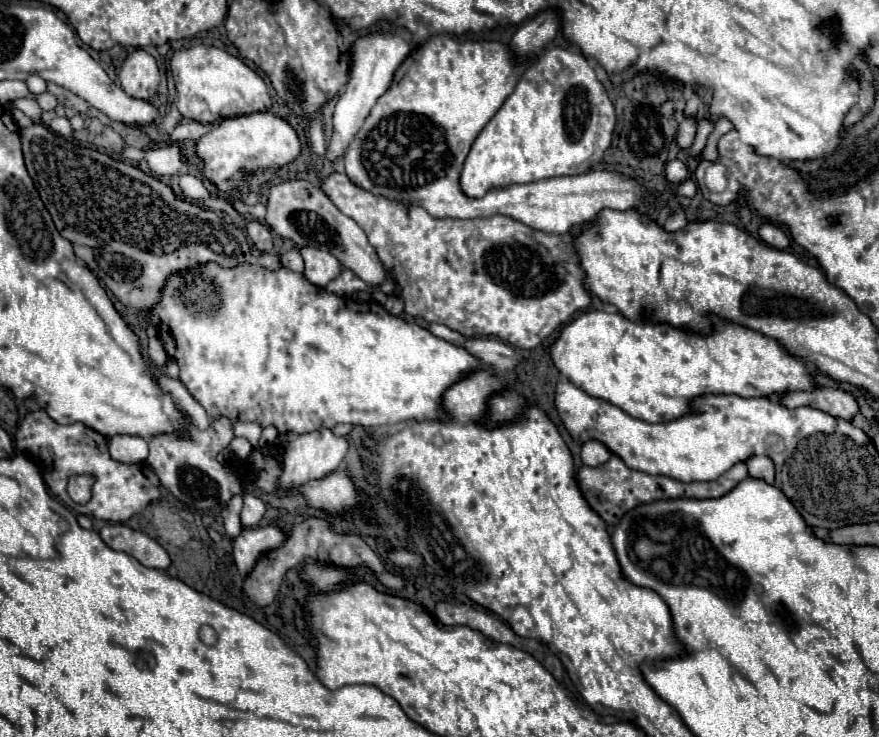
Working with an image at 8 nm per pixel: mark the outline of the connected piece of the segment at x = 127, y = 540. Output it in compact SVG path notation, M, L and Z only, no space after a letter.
M107 523L101 531L99 531L101 539L115 551L123 551L131 557L135 557L141 565L145 567L153 567L153 569L167 569L169 567L169 555L167 551L153 541L151 537L147 537L145 533L133 531L121 523Z

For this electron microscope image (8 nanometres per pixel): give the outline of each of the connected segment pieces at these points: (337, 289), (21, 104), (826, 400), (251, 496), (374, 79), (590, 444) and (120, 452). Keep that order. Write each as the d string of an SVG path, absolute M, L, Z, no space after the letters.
M343 267L341 275L337 279L333 279L333 283L327 283L325 289L331 293L337 293L341 297L349 297L355 291L365 289L365 283L361 283L361 279L357 279L357 275L353 275L353 271L345 271L345 267Z
M17 99L17 101L13 101L13 107L21 109L27 117L31 117L35 125L43 123L43 119L41 119L41 107L33 99Z
M815 387L813 391L785 391L779 403L789 409L811 405L815 409L821 409L833 417L841 417L847 421L859 411L857 401L851 393L833 387Z
M247 491L243 495L245 499L245 505L243 505L243 511L241 511L241 523L245 527L253 527L259 523L259 519L263 517L265 513L265 503L261 501L261 497L257 497L253 491Z
M375 31L375 33L369 33L369 35L363 35L363 37L355 39L351 77L349 77L349 83L347 83L343 95L339 97L339 101L335 105L335 113L333 113L335 131L333 131L333 137L331 137L331 143L329 143L329 151L327 151L327 157L331 161L345 153L347 145L351 143L351 139L361 129L361 125L363 125L365 117L369 115L371 107L387 91L387 87L393 79L393 73L397 71L397 67L403 63L403 59L409 55L411 49L413 49L413 41L403 39L395 33Z
M587 441L583 443L583 449L581 449L581 459L585 465L589 467L599 467L601 463L605 463L607 459L611 457L611 451L599 443L599 441Z
M115 435L109 439L109 453L121 463L141 463L147 459L147 441L137 435Z

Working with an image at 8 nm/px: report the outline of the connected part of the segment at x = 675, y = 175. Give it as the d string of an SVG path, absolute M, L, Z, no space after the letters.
M673 159L673 161L669 161L667 167L665 167L665 175L667 175L667 179L669 179L671 183L681 183L681 181L687 179L687 167L685 167L683 161Z

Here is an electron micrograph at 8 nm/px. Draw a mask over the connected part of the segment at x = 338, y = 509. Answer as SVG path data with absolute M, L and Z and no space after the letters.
M331 473L325 479L305 483L299 493L305 495L307 503L319 509L329 511L331 515L347 511L355 501L359 501L359 493L349 481L347 473Z

